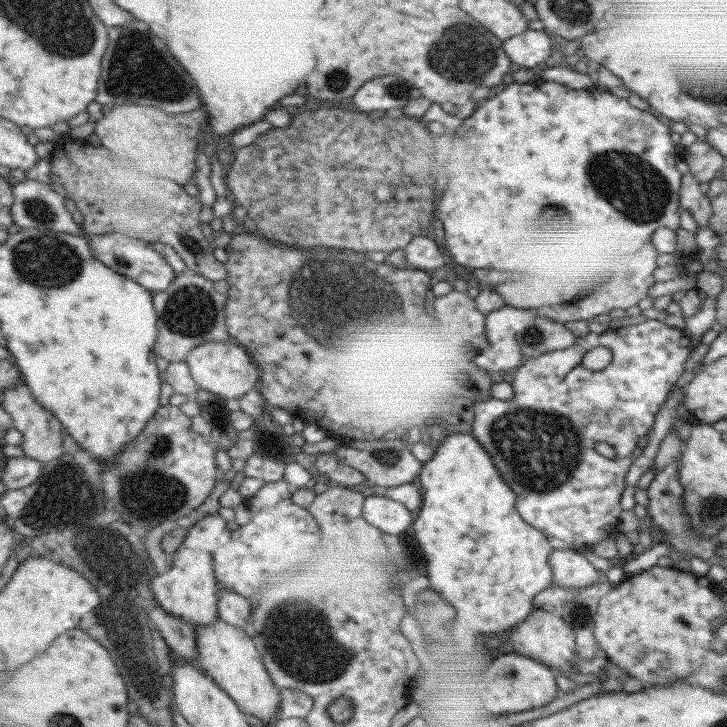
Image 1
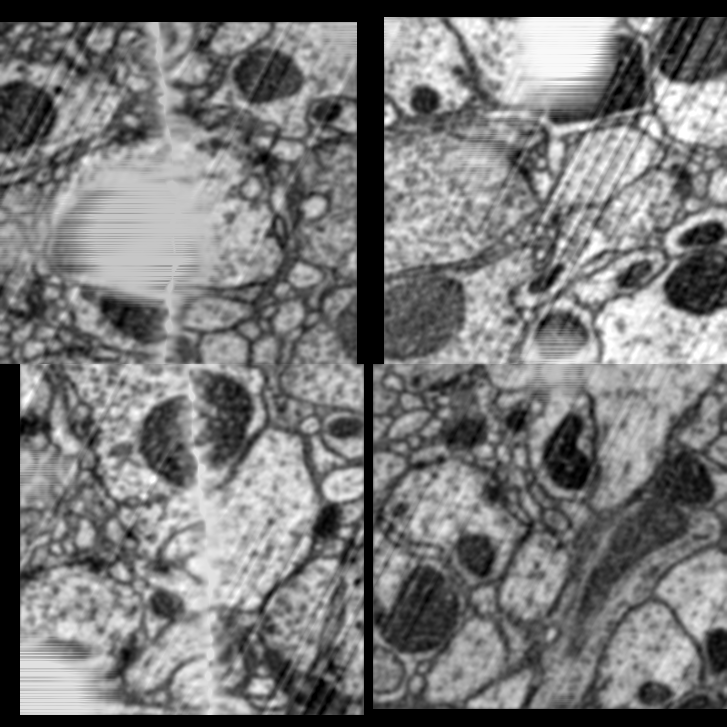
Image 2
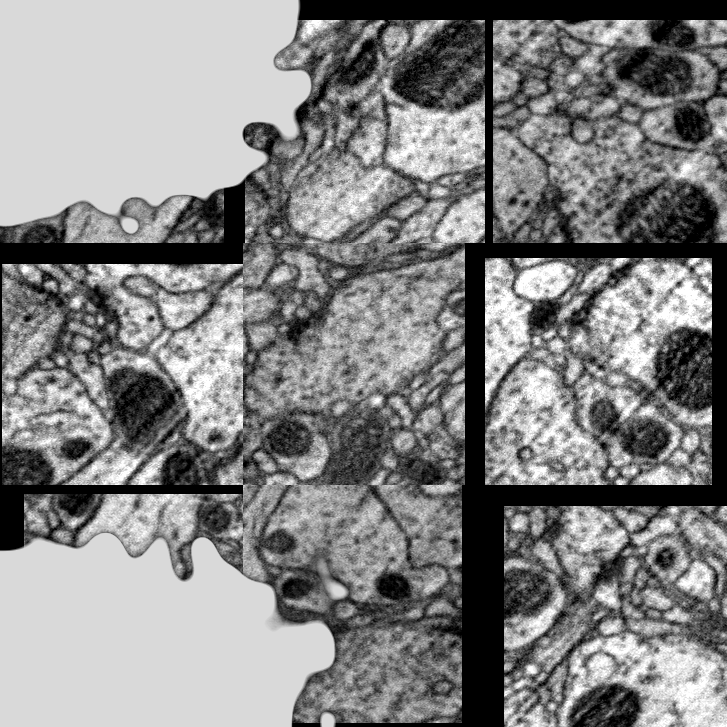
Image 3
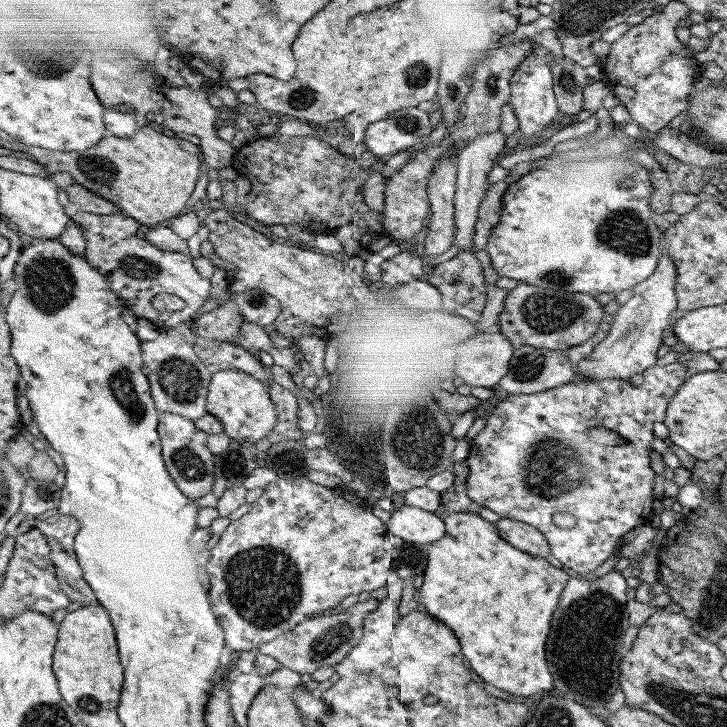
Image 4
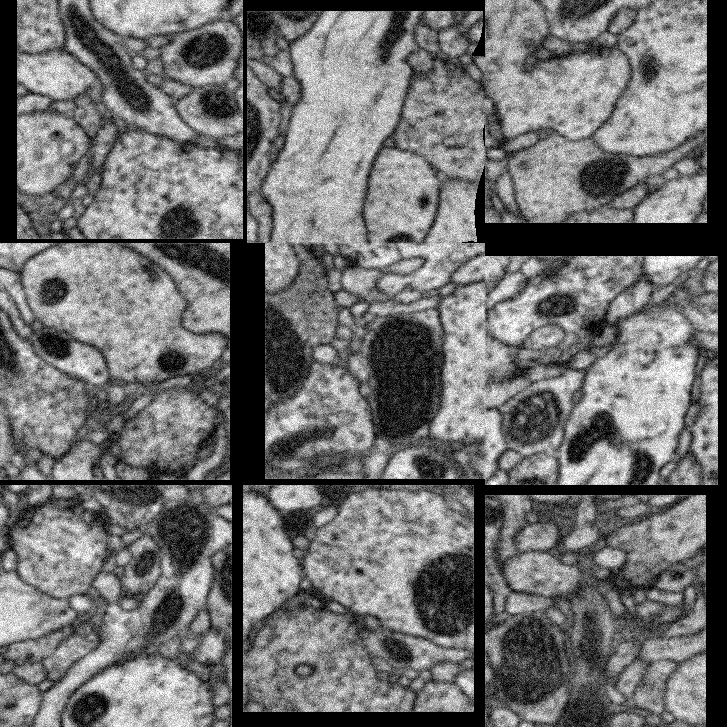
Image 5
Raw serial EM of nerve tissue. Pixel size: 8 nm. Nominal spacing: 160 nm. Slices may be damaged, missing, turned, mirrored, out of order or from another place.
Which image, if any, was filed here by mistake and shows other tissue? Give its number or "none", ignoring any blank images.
none

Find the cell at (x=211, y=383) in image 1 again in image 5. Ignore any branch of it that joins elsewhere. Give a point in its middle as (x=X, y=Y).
(x=698, y=690)

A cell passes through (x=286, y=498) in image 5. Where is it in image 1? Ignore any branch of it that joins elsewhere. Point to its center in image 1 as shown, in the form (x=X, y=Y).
(x=389, y=516)

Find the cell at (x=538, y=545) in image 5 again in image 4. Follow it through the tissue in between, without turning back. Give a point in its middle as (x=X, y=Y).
(x=421, y=296)

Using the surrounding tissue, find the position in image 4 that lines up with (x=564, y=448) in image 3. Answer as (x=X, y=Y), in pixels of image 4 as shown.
(x=388, y=658)

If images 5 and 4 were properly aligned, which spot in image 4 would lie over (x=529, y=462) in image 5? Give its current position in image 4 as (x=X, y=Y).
(x=186, y=432)

